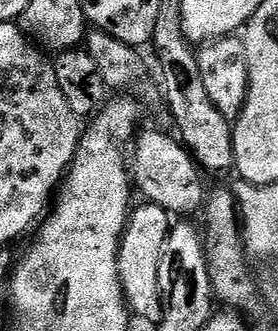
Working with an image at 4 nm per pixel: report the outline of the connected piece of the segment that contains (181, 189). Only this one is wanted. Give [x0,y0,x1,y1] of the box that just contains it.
[127,131,207,217]

